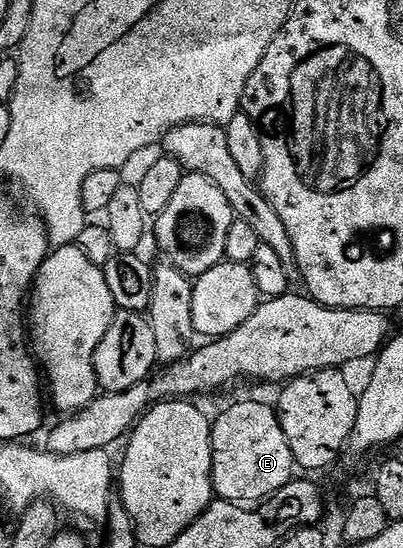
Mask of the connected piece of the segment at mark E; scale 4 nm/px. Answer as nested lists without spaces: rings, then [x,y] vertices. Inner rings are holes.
[[[237,402],[234,406],[227,407],[218,418],[214,417],[211,425],[213,427],[213,493],[220,501],[236,502],[238,504],[260,504],[275,492],[282,490],[288,482],[294,481],[295,463],[291,456],[291,448],[287,444],[287,436],[283,436],[283,428],[277,419],[277,411],[272,405],[264,406],[261,402]]]

